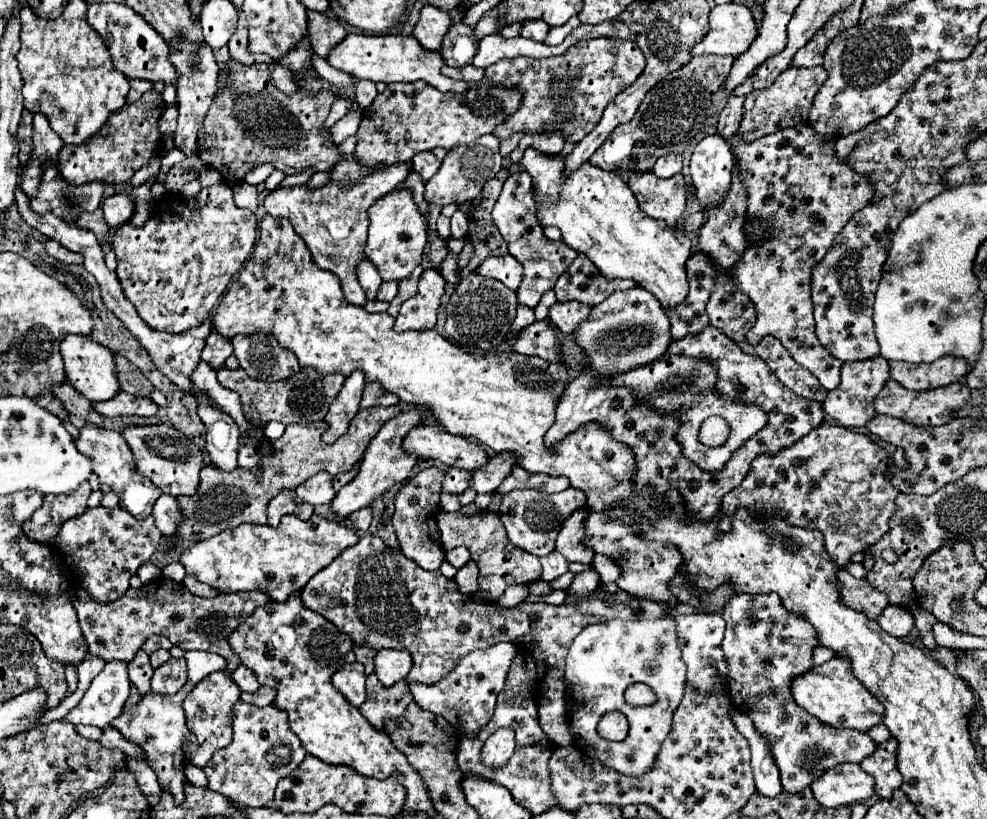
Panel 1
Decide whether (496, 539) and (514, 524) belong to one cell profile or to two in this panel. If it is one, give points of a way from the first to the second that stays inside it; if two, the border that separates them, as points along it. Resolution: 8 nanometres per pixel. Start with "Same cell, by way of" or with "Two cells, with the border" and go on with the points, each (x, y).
Two cells, with the border (497, 512), (503, 526), (505, 526), (509, 540), (515, 546), (526, 550), (526, 553), (534, 554), (540, 558)

